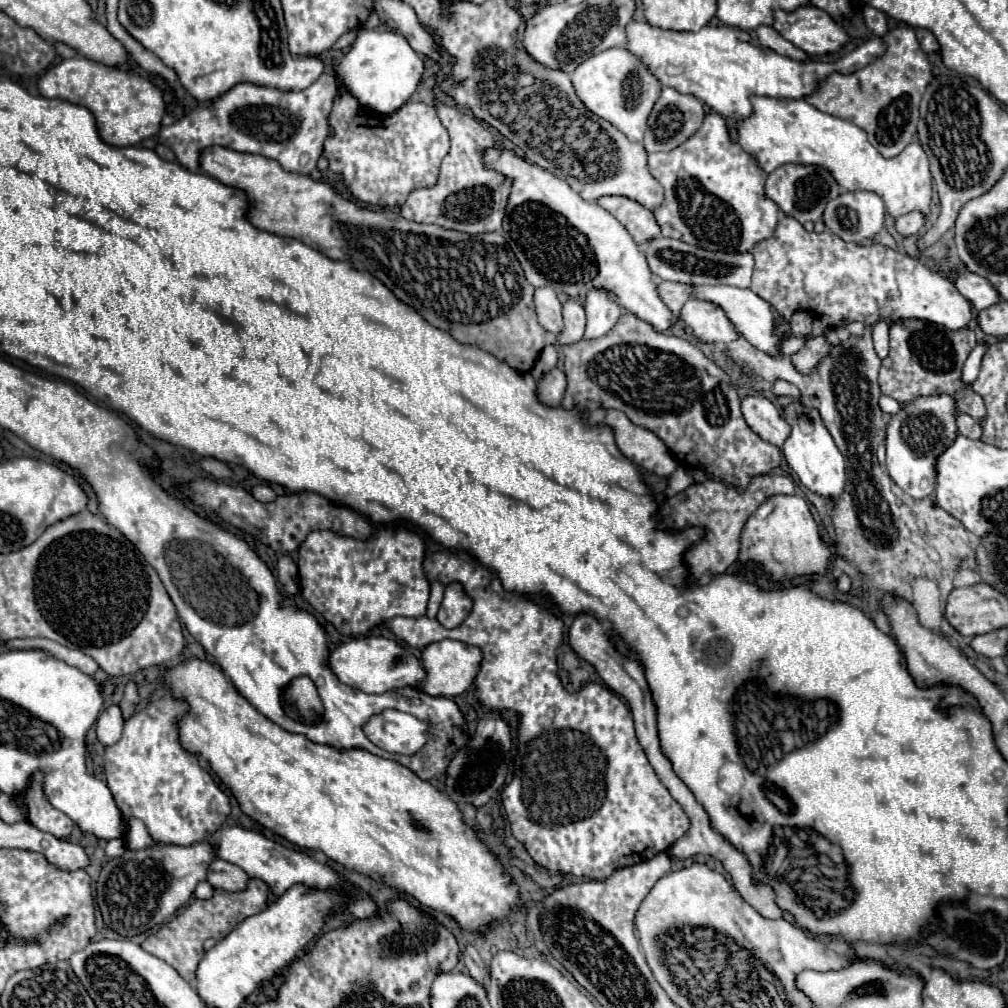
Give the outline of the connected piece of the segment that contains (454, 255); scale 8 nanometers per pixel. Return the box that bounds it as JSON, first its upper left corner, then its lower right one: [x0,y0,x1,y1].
[201,147,555,373]

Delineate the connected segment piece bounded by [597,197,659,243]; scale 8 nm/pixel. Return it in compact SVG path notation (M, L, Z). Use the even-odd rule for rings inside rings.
M601 197L597 203L607 209L615 219L619 219L637 243L659 237L659 227L653 219L653 213L641 203L627 197Z

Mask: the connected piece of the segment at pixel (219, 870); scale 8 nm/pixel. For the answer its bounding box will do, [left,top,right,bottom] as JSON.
[209,859,247,893]

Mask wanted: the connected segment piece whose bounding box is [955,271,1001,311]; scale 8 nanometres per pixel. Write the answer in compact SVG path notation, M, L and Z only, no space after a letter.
M963 273L957 277L957 289L961 291L961 295L965 299L971 301L971 305L977 309L977 311L983 311L995 303L1001 301L1001 295L999 291L983 277L975 275L975 273Z

